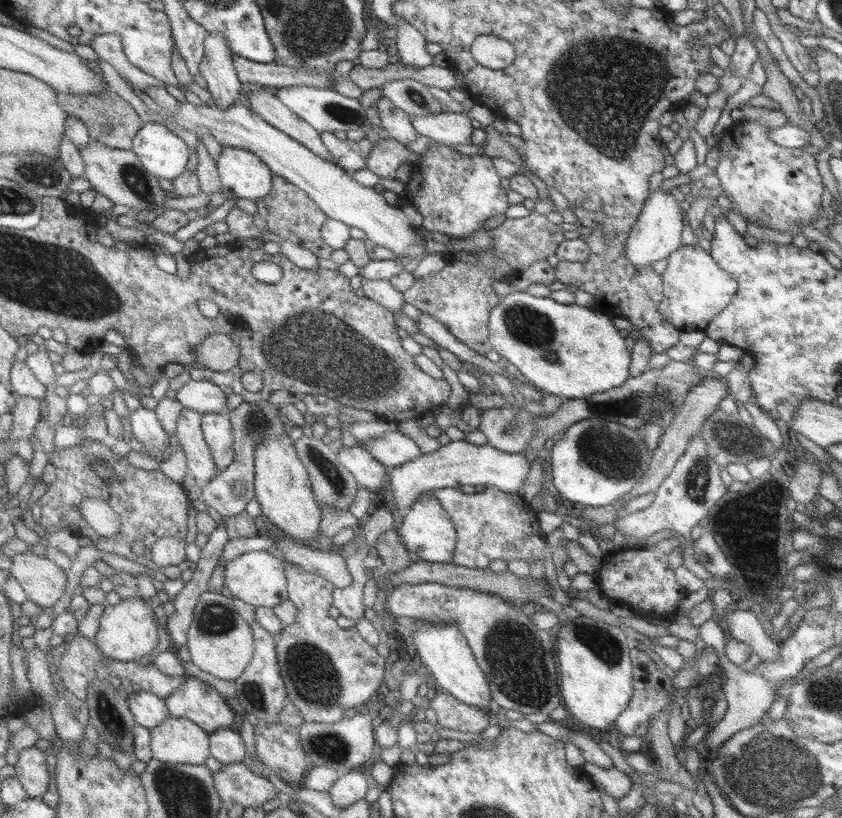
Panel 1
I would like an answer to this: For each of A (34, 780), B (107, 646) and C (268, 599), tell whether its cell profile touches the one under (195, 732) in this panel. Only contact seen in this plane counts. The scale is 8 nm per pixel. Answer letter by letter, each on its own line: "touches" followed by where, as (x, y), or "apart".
A: apart
B: apart
C: apart

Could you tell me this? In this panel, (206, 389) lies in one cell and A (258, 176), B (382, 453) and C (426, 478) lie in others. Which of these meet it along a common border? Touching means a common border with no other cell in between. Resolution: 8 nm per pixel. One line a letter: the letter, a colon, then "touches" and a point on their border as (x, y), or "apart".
A: apart
B: apart
C: apart

